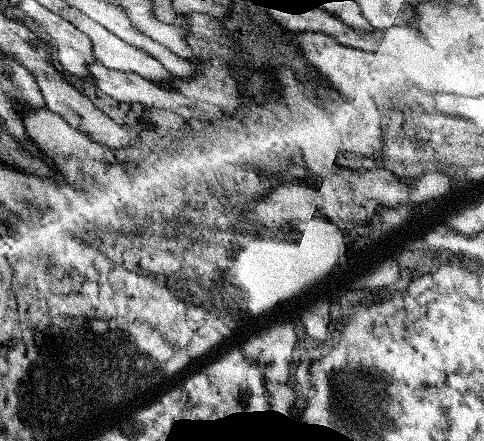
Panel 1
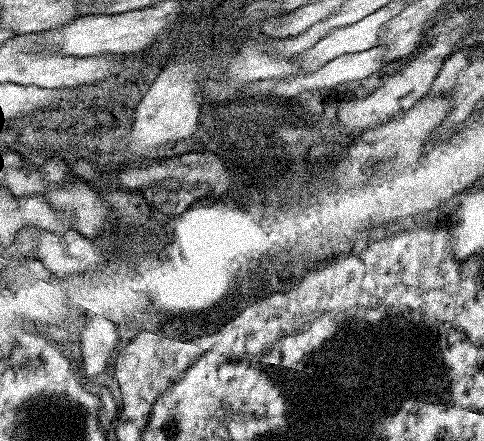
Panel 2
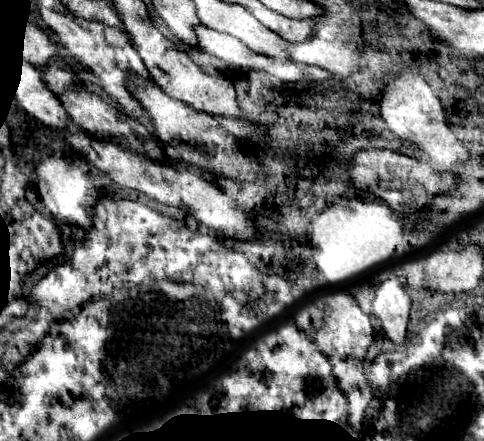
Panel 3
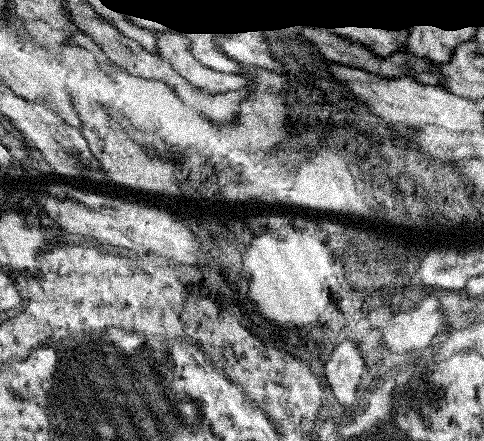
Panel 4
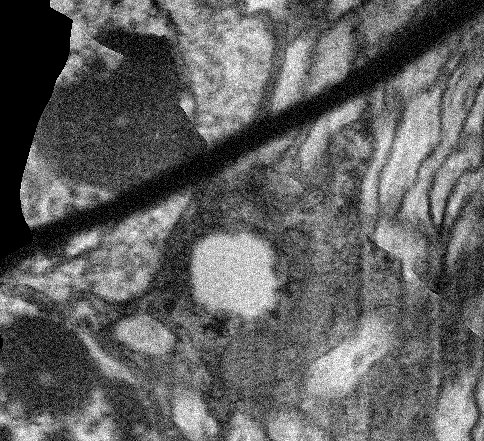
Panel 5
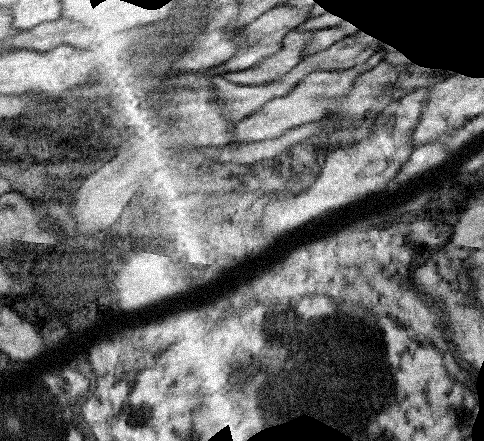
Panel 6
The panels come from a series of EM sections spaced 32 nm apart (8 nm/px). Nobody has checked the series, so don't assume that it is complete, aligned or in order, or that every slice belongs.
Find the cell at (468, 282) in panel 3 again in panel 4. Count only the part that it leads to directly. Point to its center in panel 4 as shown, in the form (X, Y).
(413, 330)

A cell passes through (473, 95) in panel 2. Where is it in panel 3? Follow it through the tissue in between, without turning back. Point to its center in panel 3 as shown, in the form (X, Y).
(107, 52)

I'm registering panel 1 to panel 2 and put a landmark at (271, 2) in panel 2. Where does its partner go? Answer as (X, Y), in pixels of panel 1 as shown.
(211, 25)

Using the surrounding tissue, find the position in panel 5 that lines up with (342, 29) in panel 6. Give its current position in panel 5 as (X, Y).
(482, 106)

